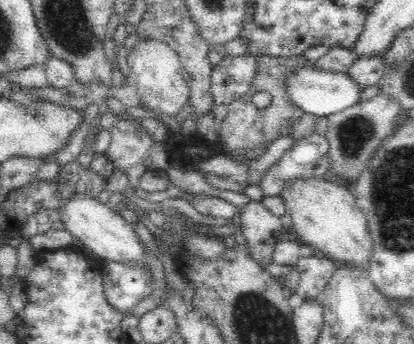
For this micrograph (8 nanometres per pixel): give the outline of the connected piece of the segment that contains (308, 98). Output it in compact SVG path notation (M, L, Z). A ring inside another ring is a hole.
M307 64L294 70L285 83L289 98L306 113L317 117L329 116L338 111L344 111L360 102L361 87L347 74L342 72L314 69Z

